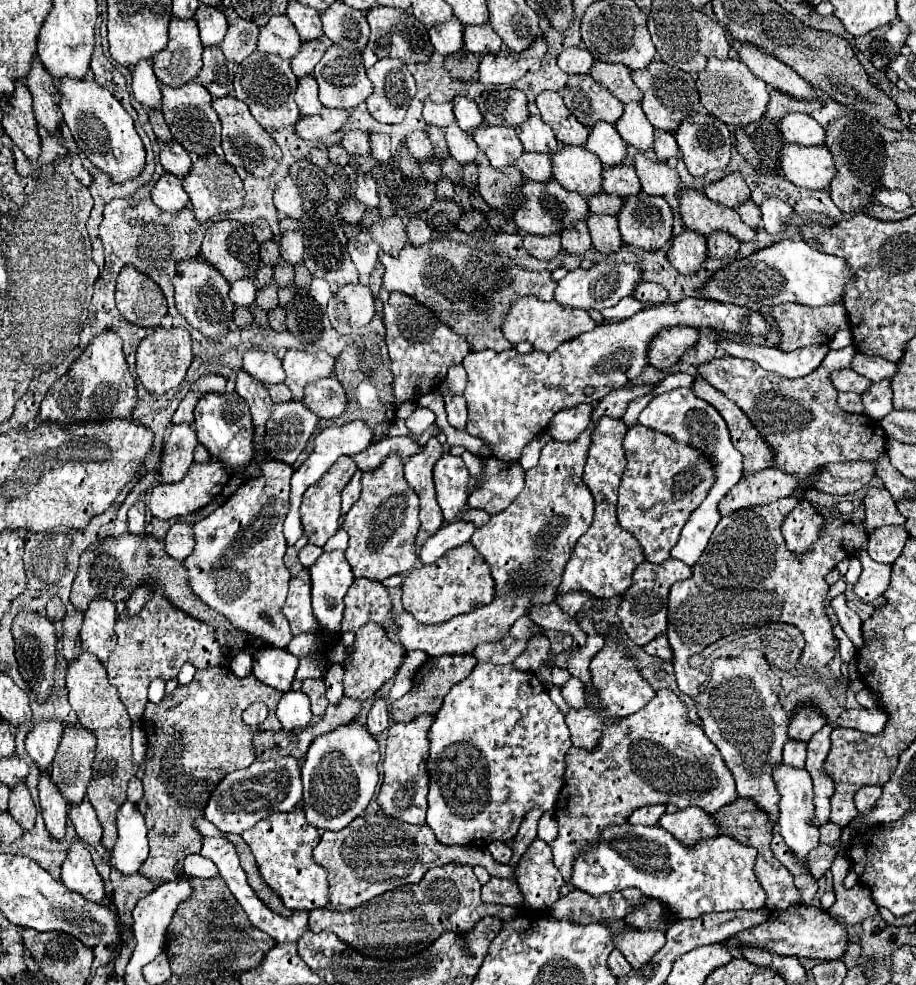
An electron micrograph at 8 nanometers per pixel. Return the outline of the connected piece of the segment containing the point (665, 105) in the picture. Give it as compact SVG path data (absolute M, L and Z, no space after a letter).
M656 60L656 62L652 62L652 66L648 66L648 70L632 72L632 80L644 94L642 110L656 130L674 132L682 124L684 118L698 114L698 108L700 108L698 90L696 90L696 82L692 80L690 74L674 72L672 66Z

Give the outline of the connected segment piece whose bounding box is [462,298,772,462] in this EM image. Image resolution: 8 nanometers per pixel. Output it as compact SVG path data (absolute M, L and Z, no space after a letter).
M684 298L674 304L664 302L648 306L626 320L596 326L596 330L564 342L556 354L540 354L536 350L526 356L516 350L470 352L462 362L468 374L464 390L468 404L466 430L488 442L496 458L516 462L522 448L538 434L546 432L556 412L578 404L598 402L612 390L624 388L628 382L638 378L648 364L652 340L658 332L672 326L690 326L698 330L710 328L718 334L730 334L744 340L748 336L766 338L772 332L772 320L764 318L760 312L718 300Z

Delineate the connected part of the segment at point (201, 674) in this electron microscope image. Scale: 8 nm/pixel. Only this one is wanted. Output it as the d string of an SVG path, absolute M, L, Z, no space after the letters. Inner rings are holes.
M214 666L204 668L194 674L194 680L186 686L178 686L172 694L166 694L158 704L148 702L142 716L142 728L148 738L148 746L152 748L152 758L144 762L144 798L142 804L138 802L140 814L146 818L148 826L148 838L150 838L150 856L140 866L140 874L158 880L170 880L182 874L182 864L188 854L196 854L202 848L202 834L196 830L196 820L204 816L204 808L208 804L208 798L212 790L218 786L218 782L224 778L224 774L248 768L256 760L256 750L252 744L252 738L262 730L280 732L282 724L276 718L276 704L282 698L282 692L262 684L256 676L236 678L228 666ZM252 702L264 702L268 706L268 718L262 726L250 728L240 718L242 712Z

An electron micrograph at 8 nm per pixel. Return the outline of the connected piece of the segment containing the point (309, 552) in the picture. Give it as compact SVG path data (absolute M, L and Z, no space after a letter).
M306 544L306 546L298 552L298 558L300 558L300 562L308 568L308 566L312 566L312 564L320 558L322 552L324 552L322 548L316 548L316 546L312 546L312 544Z

